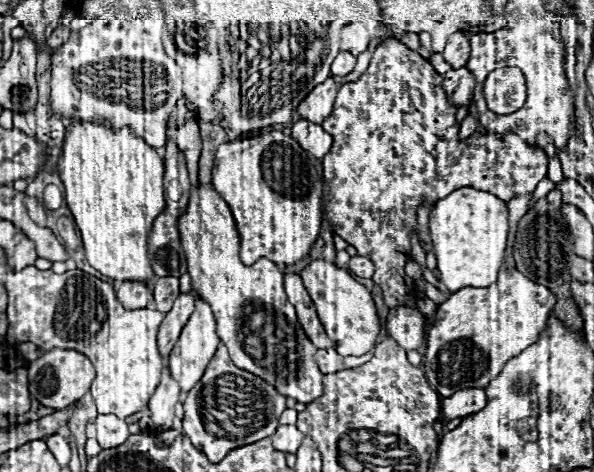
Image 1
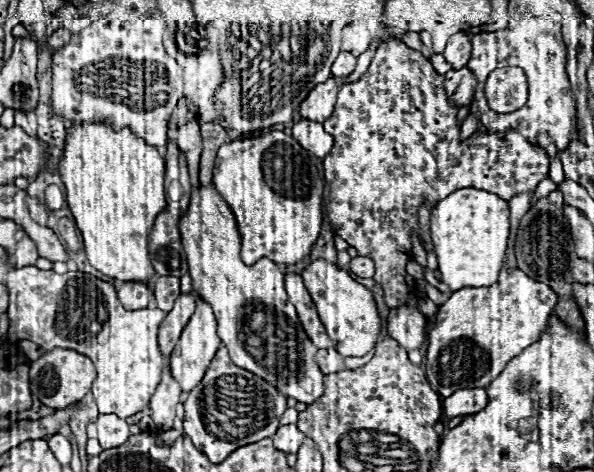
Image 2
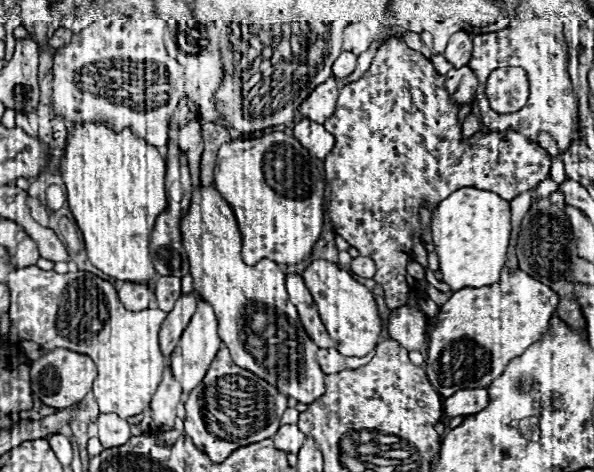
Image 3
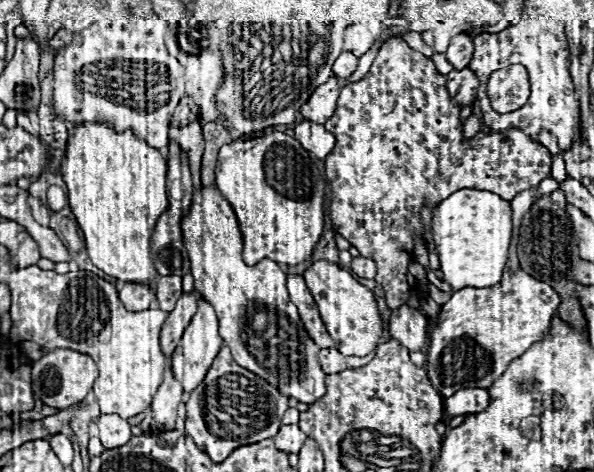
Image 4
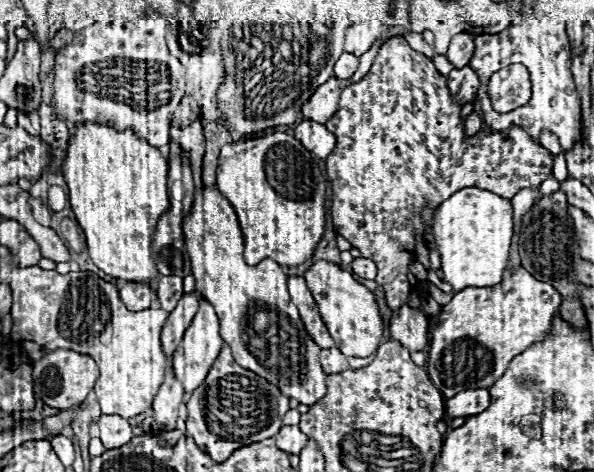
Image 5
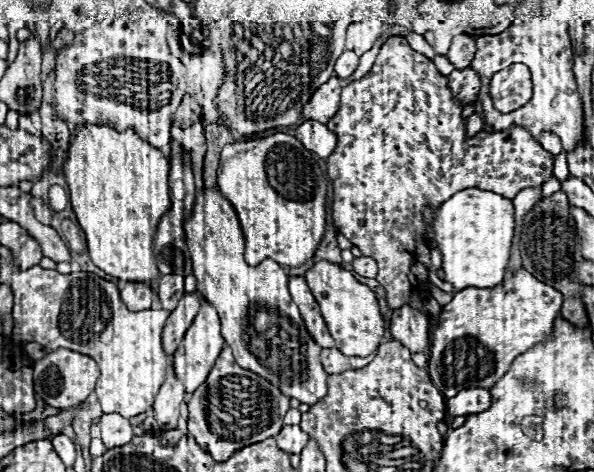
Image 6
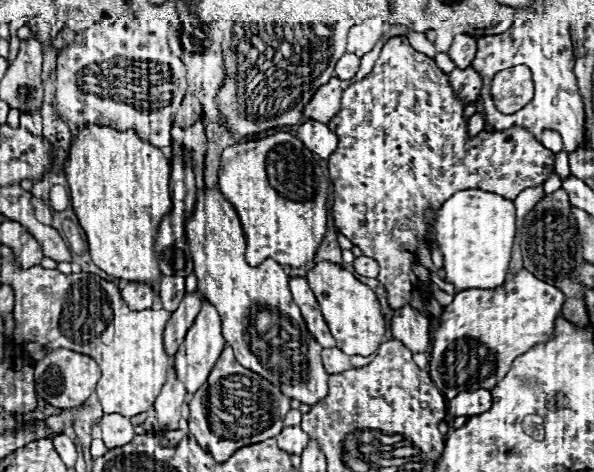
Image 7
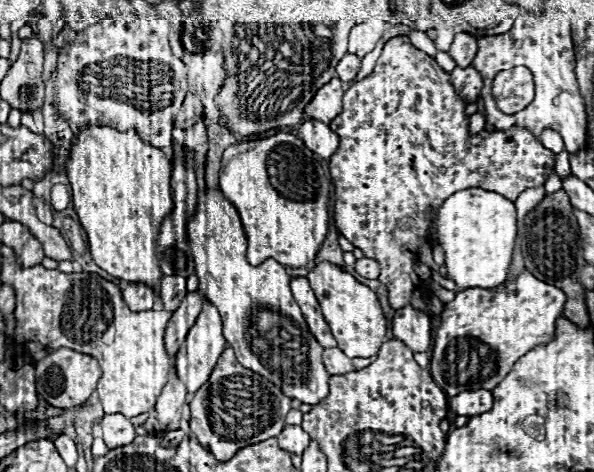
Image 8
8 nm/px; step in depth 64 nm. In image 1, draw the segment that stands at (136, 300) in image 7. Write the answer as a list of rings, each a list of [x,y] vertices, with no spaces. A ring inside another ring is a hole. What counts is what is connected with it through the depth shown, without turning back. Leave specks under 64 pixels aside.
[[[122,282],[116,294],[118,294],[118,300],[122,302],[122,306],[128,310],[146,308],[146,304],[150,300],[148,288],[144,282]]]

